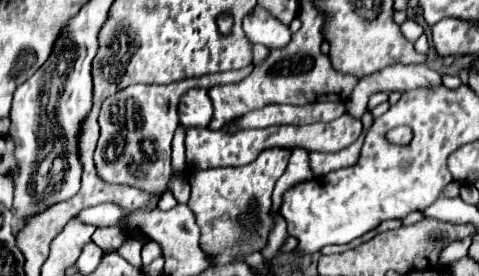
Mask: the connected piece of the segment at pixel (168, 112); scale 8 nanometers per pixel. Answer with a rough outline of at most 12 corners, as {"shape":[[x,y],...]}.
{"shape":[[242,70],[104,100],[98,178],[166,192],[176,104],[188,88],[238,82]]}

